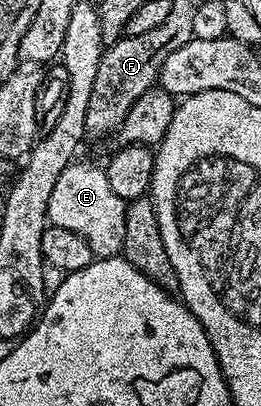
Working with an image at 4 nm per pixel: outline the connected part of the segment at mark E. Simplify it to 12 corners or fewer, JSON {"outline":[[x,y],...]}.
{"outline":[[71,161],[46,220],[117,257],[128,202],[105,168]]}

